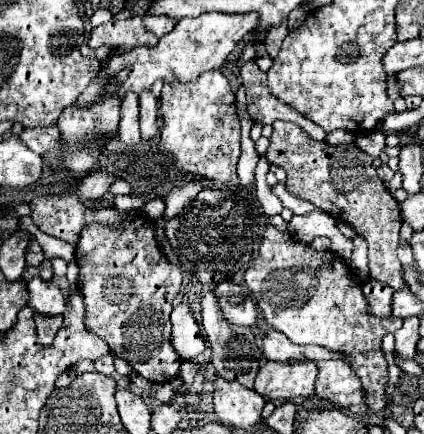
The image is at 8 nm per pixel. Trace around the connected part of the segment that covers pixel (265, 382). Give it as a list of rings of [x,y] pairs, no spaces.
[[[266,362],[260,366],[254,390],[266,400],[288,400],[294,396],[312,396],[316,382],[314,362]]]

